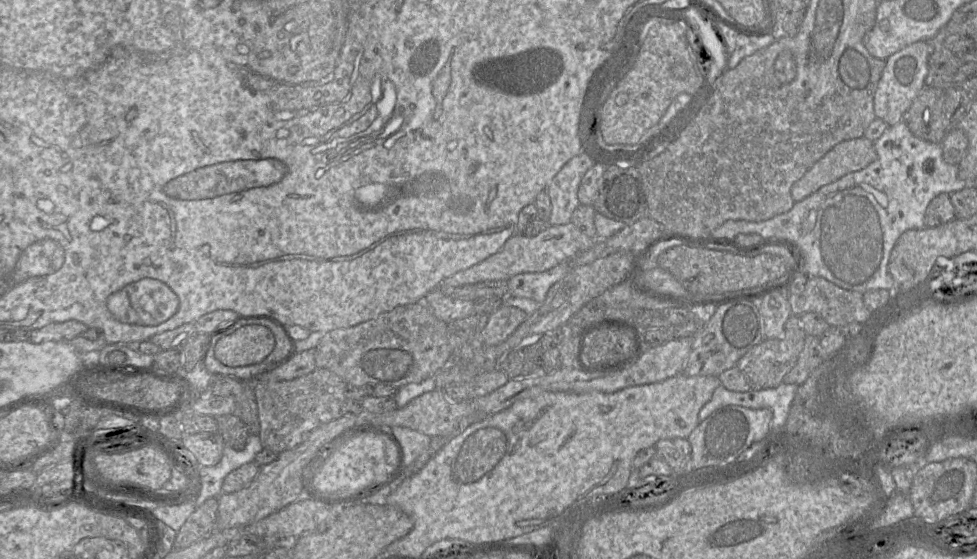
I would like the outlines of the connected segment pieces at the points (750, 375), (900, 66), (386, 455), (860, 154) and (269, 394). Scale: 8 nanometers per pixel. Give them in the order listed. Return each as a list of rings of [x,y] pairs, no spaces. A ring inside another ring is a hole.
[[[791,315],[785,323],[784,332],[781,336],[764,339],[761,343],[752,347],[739,359],[736,367],[745,374],[751,389],[760,390],[777,387],[783,382],[784,376],[795,366],[803,350],[806,335],[801,326],[799,316]]]
[[[917,41],[895,52],[885,60],[886,64],[878,82],[873,103],[875,116],[886,122],[888,126],[903,120],[913,100],[925,87],[930,54],[930,43]]]
[[[362,434],[339,446],[314,478],[314,486],[326,495],[360,495],[391,481],[401,471],[401,447],[397,439]]]
[[[865,136],[838,143],[793,184],[791,196],[794,203],[846,174],[862,170],[875,159],[874,142]]]
[[[324,368],[288,381],[255,378],[252,387],[258,407],[259,439],[263,448],[276,453],[297,447],[314,429],[344,415],[348,385]]]

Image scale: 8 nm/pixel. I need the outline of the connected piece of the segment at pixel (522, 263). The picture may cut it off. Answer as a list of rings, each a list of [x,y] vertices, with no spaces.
[[[570,222],[563,225],[549,225],[536,236],[516,233],[506,241],[498,252],[468,269],[445,278],[438,289],[444,291],[444,288],[449,287],[490,281],[507,281],[518,274],[550,270],[562,262],[570,260],[578,252],[589,248],[595,240],[597,239],[588,238],[575,224]]]

